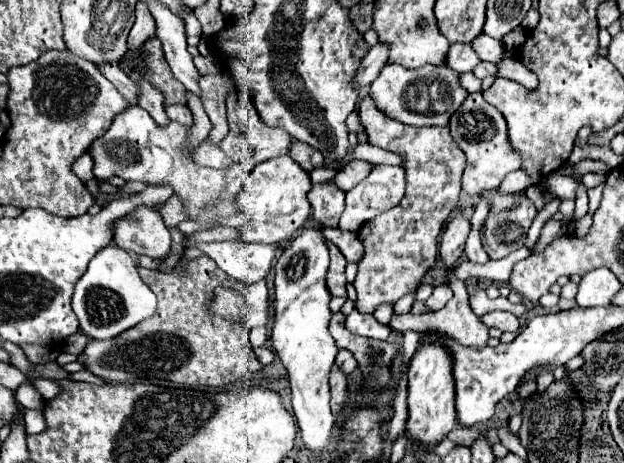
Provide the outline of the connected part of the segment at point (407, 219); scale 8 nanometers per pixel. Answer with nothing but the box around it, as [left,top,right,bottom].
[354,96,466,312]

